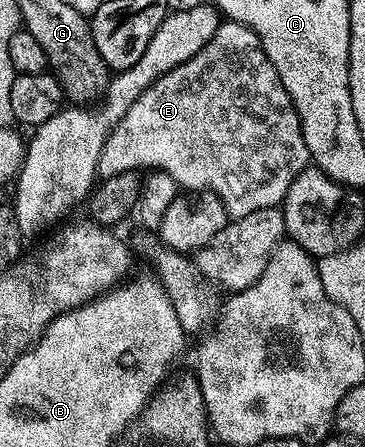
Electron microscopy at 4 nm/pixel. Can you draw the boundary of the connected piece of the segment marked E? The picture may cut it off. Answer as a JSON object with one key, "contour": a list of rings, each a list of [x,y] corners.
{"contour":[[[222,21],[216,29],[215,36],[191,60],[184,61],[178,68],[164,73],[150,88],[141,93],[140,97],[136,98],[132,107],[128,109],[128,113],[125,113],[123,119],[116,125],[104,143],[103,152],[99,157],[97,174],[109,177],[123,175],[126,171],[138,173],[143,169],[157,169],[171,175],[177,181],[179,188],[185,189],[187,192],[215,195],[224,205],[227,216],[230,219],[239,219],[248,217],[248,213],[256,213],[256,209],[279,206],[285,200],[292,181],[296,181],[300,172],[311,166],[311,163],[308,145],[302,132],[302,121],[294,108],[292,97],[288,97],[288,89],[284,89],[284,81],[280,81],[280,73],[276,73],[272,61],[268,61],[268,53],[264,53],[258,40],[258,34],[243,23]]]}

